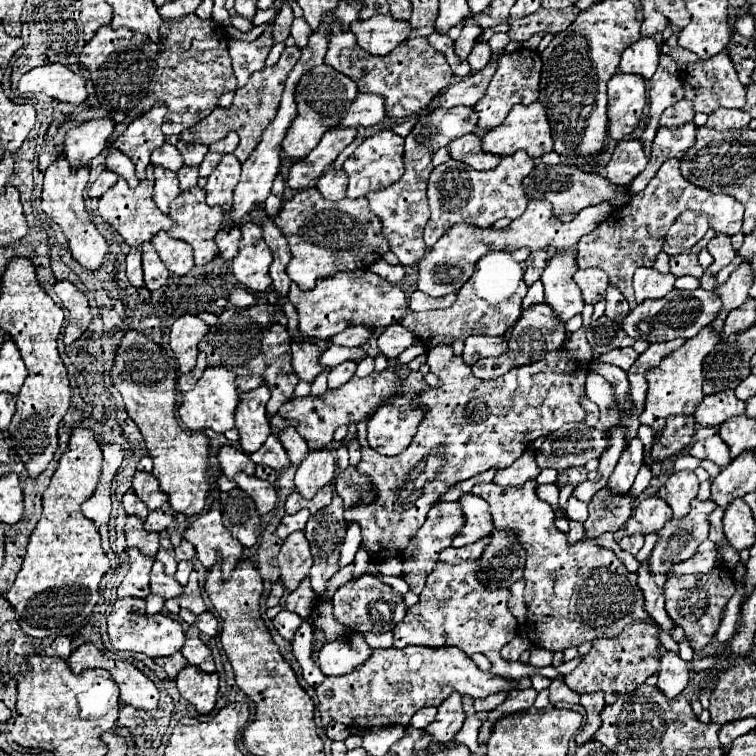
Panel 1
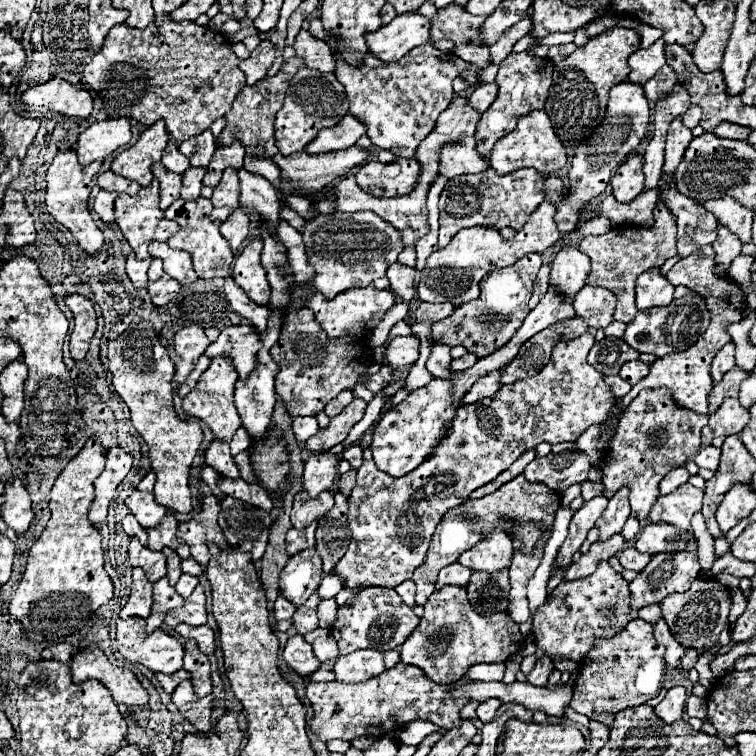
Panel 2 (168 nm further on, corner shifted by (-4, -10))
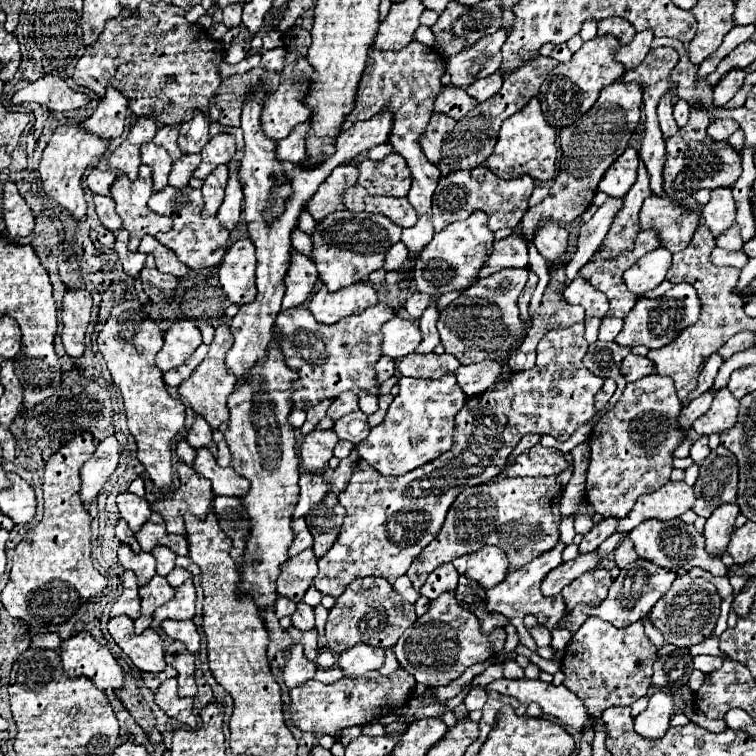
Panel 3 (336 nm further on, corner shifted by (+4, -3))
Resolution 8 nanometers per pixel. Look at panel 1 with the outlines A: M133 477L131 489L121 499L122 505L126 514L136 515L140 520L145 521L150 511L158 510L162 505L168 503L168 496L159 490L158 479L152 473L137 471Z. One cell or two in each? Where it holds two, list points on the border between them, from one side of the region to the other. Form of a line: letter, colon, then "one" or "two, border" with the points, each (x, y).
A: two, border (132, 489), (133, 493), (151, 510)

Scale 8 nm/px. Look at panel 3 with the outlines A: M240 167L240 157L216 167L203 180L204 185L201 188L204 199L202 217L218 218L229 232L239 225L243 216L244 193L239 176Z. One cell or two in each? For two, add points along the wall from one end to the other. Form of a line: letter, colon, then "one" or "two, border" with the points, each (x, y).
A: two, border (227, 164), (228, 173), (224, 197), (215, 216)

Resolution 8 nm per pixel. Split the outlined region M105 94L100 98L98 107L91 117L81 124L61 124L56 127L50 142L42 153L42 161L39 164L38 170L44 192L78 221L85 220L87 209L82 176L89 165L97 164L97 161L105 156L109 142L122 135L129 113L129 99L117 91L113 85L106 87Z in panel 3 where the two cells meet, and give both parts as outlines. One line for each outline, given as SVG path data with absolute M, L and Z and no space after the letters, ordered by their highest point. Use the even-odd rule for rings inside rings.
M113 85L106 87L106 95L100 98L98 107L91 117L81 123L84 129L109 142L120 137L129 113L129 99L117 91Z
M61 124L56 127L52 138L44 153L42 153L42 161L40 161L39 173L42 178L44 192L59 203L64 210L67 210L78 221L85 220L86 200L84 198L84 180L82 176L86 168L91 164L97 164L100 158L105 156L109 146L109 141L90 133L81 124L73 125Z

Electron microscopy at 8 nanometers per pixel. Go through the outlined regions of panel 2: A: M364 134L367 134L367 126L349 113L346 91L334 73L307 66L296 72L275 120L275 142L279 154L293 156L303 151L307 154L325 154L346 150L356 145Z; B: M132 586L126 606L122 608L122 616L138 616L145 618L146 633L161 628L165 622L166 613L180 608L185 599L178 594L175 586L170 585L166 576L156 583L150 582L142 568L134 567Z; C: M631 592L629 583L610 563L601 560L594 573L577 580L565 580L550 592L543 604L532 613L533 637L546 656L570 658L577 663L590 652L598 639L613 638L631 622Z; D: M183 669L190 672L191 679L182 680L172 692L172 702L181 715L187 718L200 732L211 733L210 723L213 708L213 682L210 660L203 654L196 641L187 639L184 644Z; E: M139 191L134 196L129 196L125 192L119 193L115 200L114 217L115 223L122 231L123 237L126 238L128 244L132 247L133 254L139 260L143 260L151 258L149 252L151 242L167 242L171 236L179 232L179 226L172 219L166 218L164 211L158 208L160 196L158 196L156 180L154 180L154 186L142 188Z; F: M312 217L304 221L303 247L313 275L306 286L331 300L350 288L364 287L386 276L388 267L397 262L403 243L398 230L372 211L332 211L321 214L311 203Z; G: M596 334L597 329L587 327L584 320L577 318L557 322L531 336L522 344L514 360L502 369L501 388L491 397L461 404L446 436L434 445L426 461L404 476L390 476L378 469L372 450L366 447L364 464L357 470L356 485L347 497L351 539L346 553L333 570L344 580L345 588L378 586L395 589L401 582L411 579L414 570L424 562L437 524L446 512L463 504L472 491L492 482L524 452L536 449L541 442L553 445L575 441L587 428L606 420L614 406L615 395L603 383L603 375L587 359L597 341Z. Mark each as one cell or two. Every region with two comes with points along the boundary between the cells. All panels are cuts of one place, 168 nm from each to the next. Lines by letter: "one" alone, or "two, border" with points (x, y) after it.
A: two, border (348, 113), (334, 125), (324, 127), (309, 143), (306, 150)
B: two, border (153, 583), (152, 602), (147, 618)
C: one
D: two, border (191, 679), (193, 690), (199, 697), (212, 694)
E: one
F: one
G: two, border (587, 327), (576, 337), (561, 340), (550, 351), (548, 360), (536, 373), (501, 385)

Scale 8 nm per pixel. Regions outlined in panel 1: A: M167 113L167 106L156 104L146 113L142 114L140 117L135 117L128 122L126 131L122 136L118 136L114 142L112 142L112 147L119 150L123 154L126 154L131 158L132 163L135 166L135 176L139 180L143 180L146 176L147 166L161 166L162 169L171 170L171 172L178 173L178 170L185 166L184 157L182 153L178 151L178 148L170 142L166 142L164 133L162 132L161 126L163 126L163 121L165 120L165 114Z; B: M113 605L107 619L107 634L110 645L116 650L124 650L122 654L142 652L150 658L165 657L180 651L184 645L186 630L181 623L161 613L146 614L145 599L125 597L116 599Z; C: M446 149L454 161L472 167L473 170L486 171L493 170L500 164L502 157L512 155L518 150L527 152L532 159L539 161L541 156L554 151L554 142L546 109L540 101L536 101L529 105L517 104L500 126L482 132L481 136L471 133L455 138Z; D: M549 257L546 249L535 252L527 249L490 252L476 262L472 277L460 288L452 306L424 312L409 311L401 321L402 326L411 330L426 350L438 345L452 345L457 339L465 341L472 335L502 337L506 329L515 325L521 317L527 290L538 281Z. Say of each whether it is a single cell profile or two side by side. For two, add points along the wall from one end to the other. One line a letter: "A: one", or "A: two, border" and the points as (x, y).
A: two, border (165, 141), (152, 151), (150, 155), (151, 164)
B: one
C: two, border (481, 136), (480, 146), (485, 151), (501, 157)
D: two, border (530, 252), (526, 257), (524, 272), (524, 282), (528, 287)

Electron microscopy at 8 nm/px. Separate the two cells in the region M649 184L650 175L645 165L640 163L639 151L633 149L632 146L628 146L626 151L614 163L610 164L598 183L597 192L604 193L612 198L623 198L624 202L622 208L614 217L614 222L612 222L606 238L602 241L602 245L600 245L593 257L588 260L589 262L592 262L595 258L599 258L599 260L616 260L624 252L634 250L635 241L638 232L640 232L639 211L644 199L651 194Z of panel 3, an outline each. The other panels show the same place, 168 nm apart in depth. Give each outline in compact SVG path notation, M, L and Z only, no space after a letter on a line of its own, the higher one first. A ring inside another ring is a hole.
M628 146L626 151L610 164L598 183L597 192L612 198L624 198L637 179L639 151Z
M643 163L639 164L637 179L623 198L623 206L618 211L606 238L597 252L588 261L595 258L599 260L616 260L624 252L634 250L639 226L639 211L644 199L651 194L650 175Z

